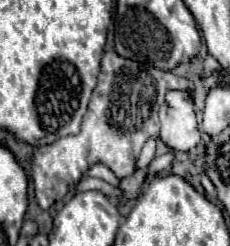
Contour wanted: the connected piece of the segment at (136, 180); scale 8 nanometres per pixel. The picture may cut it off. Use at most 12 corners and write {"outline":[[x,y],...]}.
{"outline":[[146,169],[124,177],[120,189],[124,199],[120,203],[136,197],[140,193]]}

